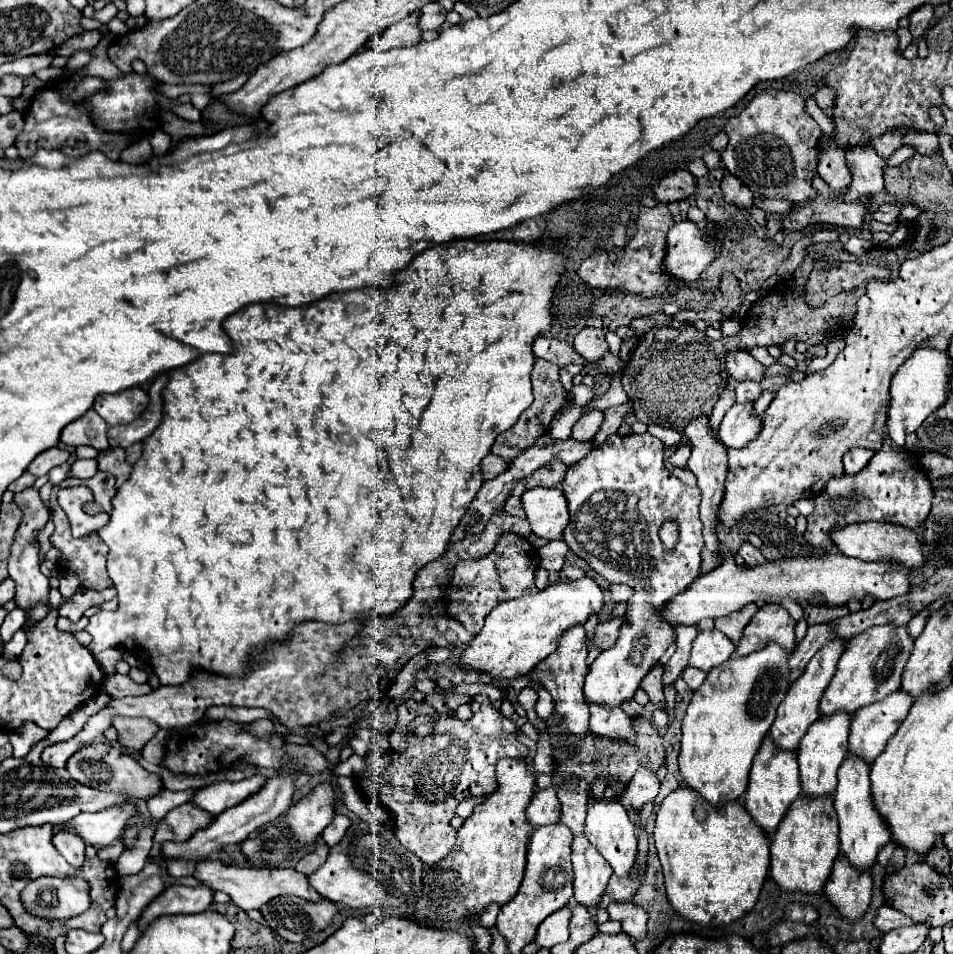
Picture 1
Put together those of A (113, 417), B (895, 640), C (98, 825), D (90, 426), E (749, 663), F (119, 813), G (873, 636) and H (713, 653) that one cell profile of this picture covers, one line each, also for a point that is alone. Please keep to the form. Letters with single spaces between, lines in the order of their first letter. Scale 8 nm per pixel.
A
B G
C F
D
E
H

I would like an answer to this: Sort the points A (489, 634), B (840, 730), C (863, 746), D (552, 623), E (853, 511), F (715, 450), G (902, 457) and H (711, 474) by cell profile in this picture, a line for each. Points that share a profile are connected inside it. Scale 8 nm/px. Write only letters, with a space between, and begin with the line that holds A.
A D
B
C
E G
F H

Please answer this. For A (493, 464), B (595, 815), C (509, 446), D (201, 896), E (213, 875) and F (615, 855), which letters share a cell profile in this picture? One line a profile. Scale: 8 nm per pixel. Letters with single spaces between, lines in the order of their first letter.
A
B F
C
D
E

